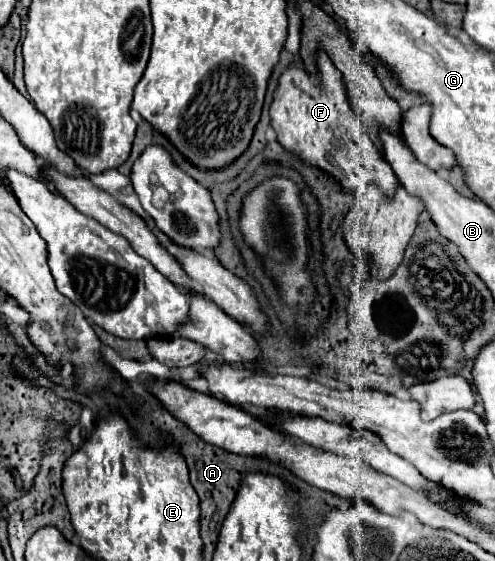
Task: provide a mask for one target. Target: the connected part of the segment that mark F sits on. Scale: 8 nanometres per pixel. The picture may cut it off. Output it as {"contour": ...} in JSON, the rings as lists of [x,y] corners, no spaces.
{"contour":[[[319,52],[317,66],[319,74],[313,76],[307,74],[301,64],[293,64],[279,78],[275,100],[271,104],[271,124],[279,144],[307,166],[323,170],[333,180],[337,180],[341,192],[363,194],[365,186],[377,184],[381,192],[391,198],[399,182],[371,138],[363,134],[361,122],[353,116],[345,96],[341,72],[337,72],[325,52]]]}

